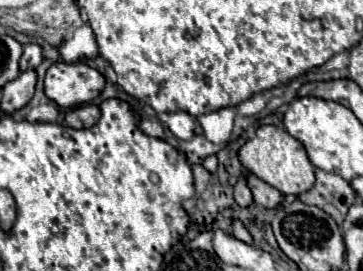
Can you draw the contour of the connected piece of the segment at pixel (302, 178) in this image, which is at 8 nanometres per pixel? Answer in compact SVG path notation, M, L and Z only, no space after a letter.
M274 125L258 127L256 135L240 147L238 159L246 171L254 173L264 183L272 185L284 195L300 195L314 185L314 167L306 157L304 145L280 127L274 127Z

